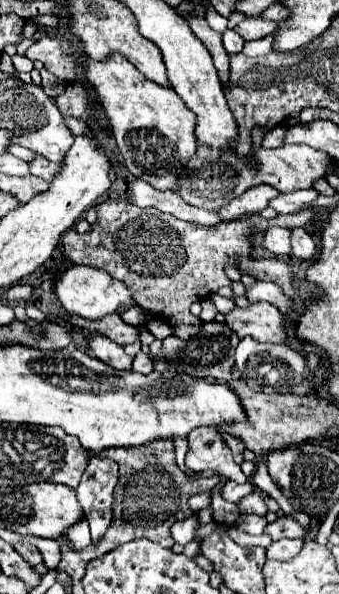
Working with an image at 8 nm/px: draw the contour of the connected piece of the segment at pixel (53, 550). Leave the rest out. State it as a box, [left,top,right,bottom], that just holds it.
[24,536,60,570]

